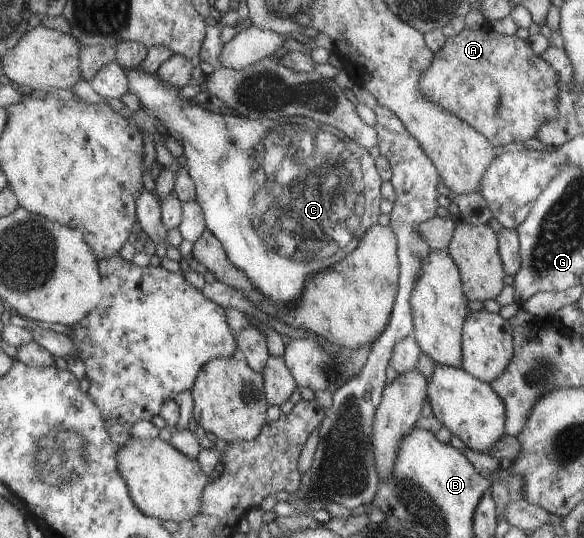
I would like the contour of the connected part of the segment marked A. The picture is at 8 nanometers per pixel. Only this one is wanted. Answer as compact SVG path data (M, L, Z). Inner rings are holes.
M464 29L459 34L447 37L443 47L437 52L436 58L432 60L432 66L425 71L424 76L420 80L421 89L424 90L425 96L429 100L433 100L433 104L439 104L441 108L445 108L447 112L453 112L455 116L459 116L461 120L468 121L477 132L484 133L491 141L493 146L507 146L511 142L525 142L528 138L535 137L537 126L543 126L545 122L556 119L560 115L559 109L559 81L557 80L556 69L552 67L542 56L537 56L531 46L525 42L525 39L517 37L517 35L506 36L496 31Z

